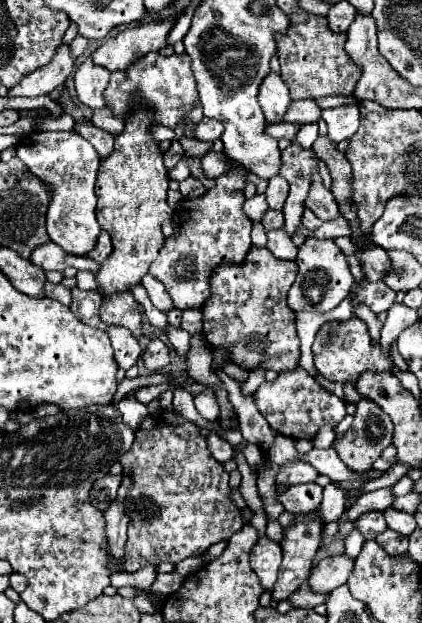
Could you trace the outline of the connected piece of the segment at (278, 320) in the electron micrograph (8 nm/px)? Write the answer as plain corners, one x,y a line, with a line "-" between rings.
252,246
244,264
226,264
214,270
210,278
212,296
208,298
206,306
202,308
204,314
204,338
210,342
212,350
228,352
236,364
246,370
254,368
268,368
276,372
288,372
290,368
298,368
300,360
300,340
294,326
294,312
286,302
286,294
296,278
296,264
290,260
276,258
268,248

